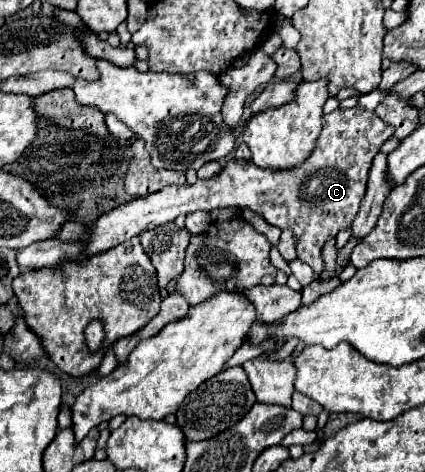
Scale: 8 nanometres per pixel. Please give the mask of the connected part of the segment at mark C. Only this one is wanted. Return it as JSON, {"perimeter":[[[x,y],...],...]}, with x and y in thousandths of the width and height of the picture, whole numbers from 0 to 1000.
{"perimeter":[[[847,227],[791,231],[776,244],[762,244],[762,269],[744,299],[744,311],[729,333],[711,341],[711,350],[645,362],[607,358],[593,341],[579,337],[536,337],[532,354],[494,379],[466,379],[456,392],[395,392],[381,405],[278,434],[273,443],[245,451],[207,477],[207,506],[160,515],[136,502],[104,506],[66,519],[61,528],[42,528],[38,553],[47,574],[136,566],[155,553],[174,553],[193,536],[221,540],[264,528],[311,506],[315,498],[409,468],[419,456],[438,456],[452,447],[499,447],[518,439],[560,439],[607,451],[645,481],[682,485],[696,506],[701,549],[725,557],[739,578],[758,578],[758,523],[800,489],[828,481],[828,468],[838,464],[847,443],[847,426],[861,413],[875,337],[889,324],[894,307],[918,290],[922,269],[885,248],[880,235],[856,235]]]}

